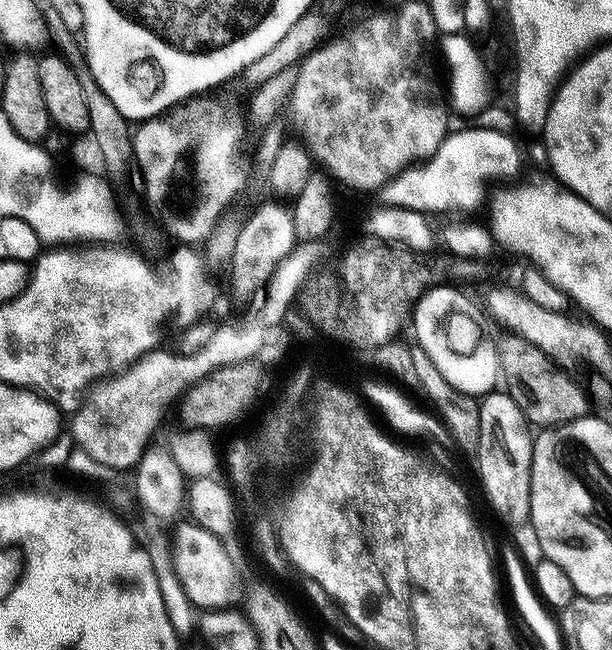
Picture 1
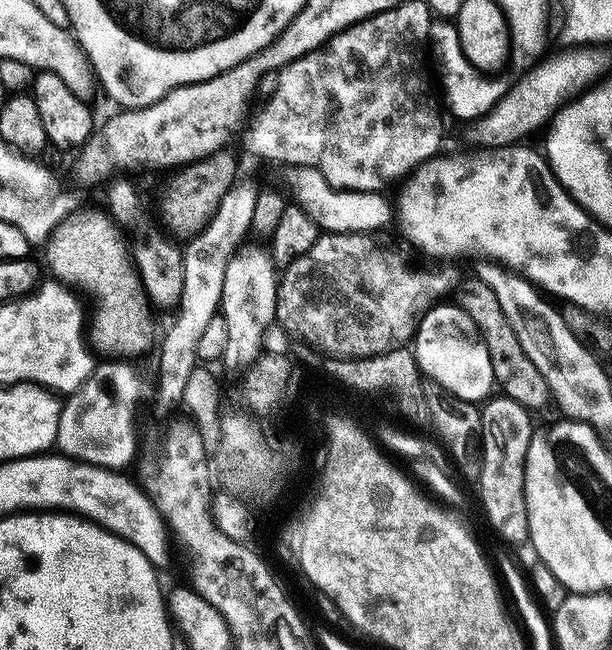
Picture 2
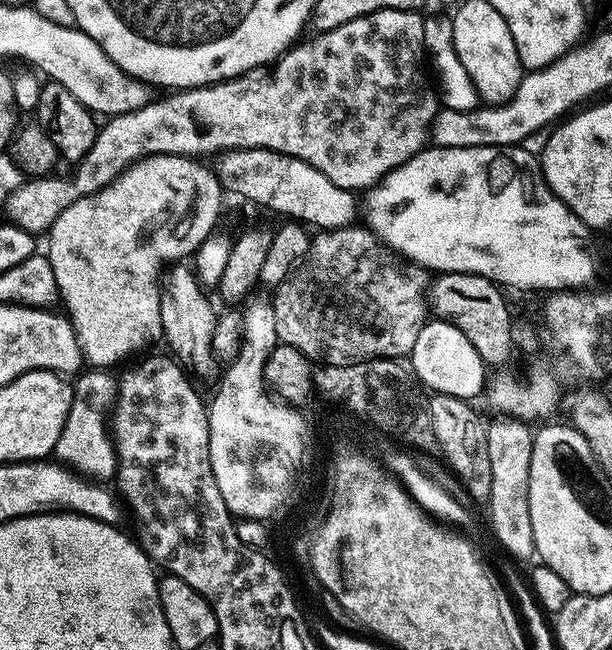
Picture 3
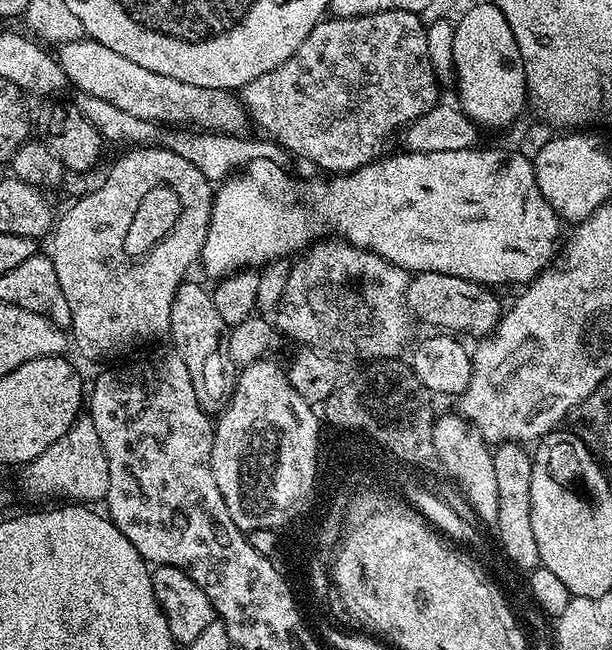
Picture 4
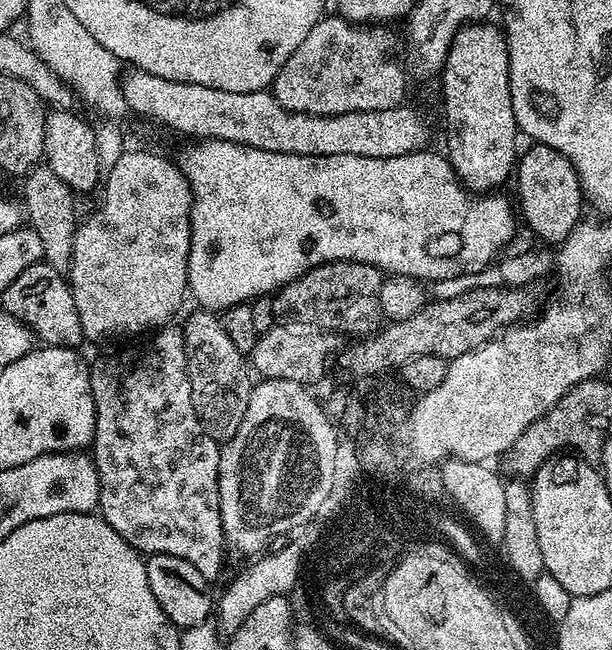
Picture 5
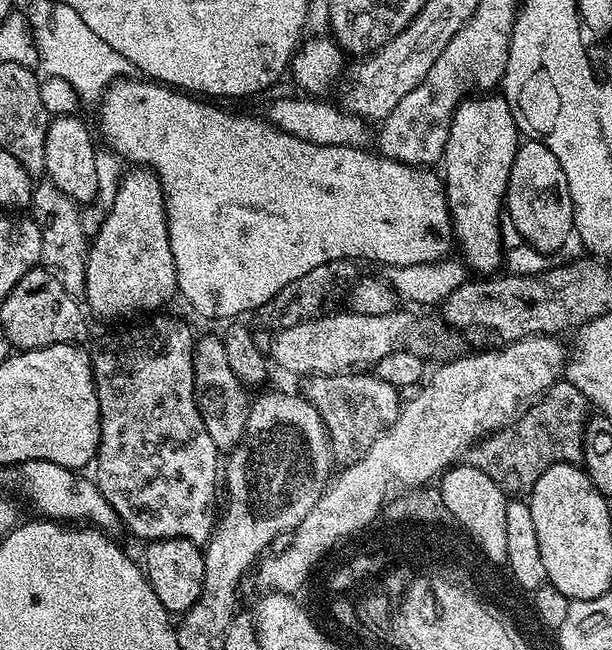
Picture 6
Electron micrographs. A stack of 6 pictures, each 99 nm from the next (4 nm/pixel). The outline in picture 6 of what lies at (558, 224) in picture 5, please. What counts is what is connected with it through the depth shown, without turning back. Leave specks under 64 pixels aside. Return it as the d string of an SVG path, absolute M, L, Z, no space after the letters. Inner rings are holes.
M525 139L516 151L514 166L508 179L506 216L512 219L519 239L539 252L556 254L574 232L572 199L568 193L566 174L554 154L537 140Z

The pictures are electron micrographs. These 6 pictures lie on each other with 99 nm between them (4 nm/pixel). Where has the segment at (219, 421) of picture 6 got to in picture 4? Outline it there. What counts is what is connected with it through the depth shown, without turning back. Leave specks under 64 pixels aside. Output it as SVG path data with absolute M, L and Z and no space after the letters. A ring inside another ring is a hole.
M191 280L181 284L176 291L174 304L171 306L168 338L171 347L181 355L186 370L190 373L198 406L211 416L218 416L228 408L235 388L235 377L233 373L227 372L228 362L224 355L227 326L221 314L215 309L211 293L206 288L204 290Z

